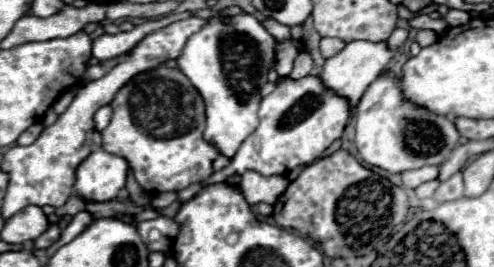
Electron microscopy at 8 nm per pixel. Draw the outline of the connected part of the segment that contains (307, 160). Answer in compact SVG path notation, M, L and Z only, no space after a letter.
M286 76L276 84L276 90L260 102L260 126L242 142L230 164L220 172L214 172L208 180L180 190L178 198L190 200L202 188L226 182L230 176L244 174L246 170L254 170L264 176L280 176L292 172L298 166L308 166L316 162L334 140L342 136L350 116L352 106L348 98L338 96L334 90L328 90L324 82L320 82L320 76L304 76L300 80Z

